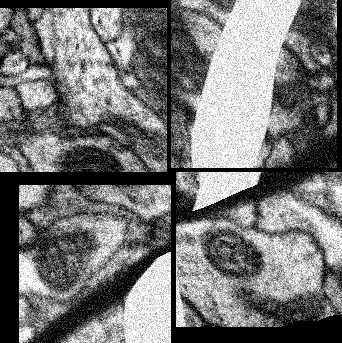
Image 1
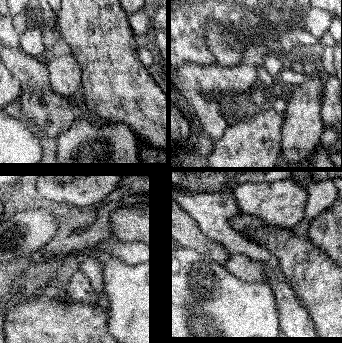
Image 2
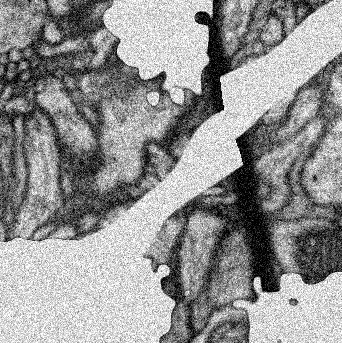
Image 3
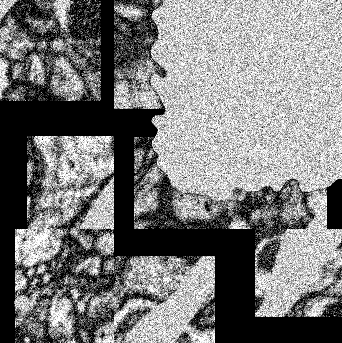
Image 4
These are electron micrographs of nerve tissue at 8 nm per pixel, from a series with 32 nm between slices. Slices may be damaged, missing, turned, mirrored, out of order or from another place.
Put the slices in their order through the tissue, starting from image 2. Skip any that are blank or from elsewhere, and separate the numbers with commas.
2, 1, 3, 4

